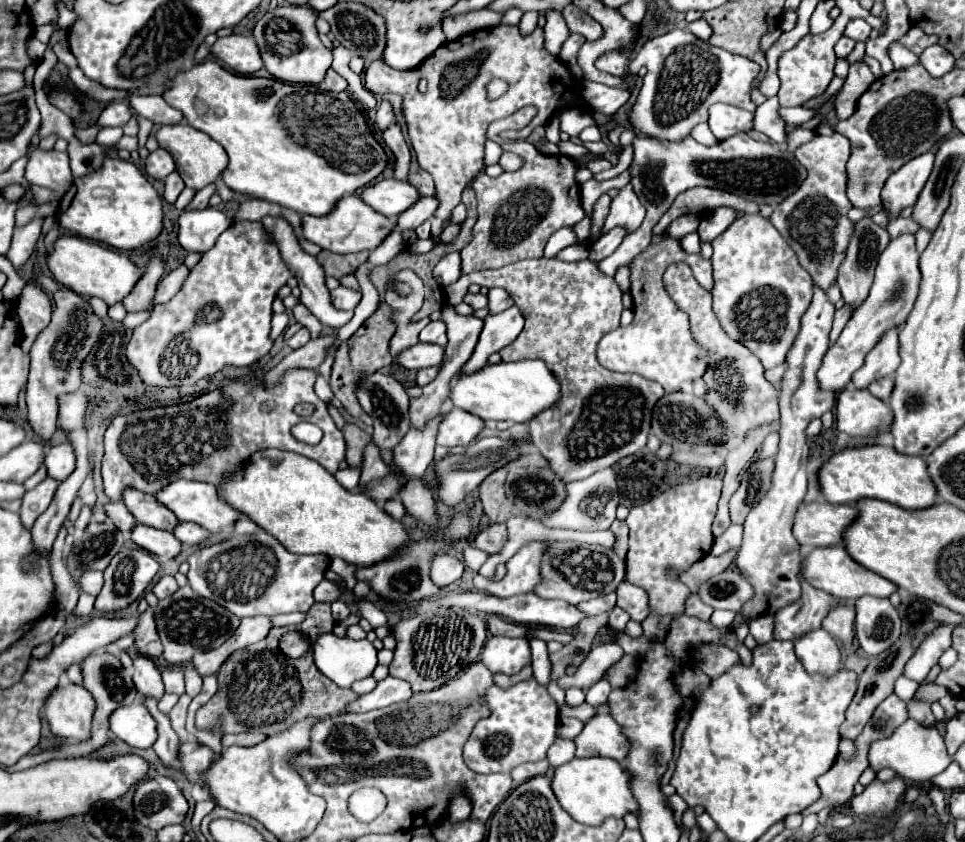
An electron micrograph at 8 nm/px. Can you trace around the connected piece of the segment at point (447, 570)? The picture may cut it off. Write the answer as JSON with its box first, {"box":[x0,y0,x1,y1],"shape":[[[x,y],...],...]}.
{"box":[431,556,465,586],"shape":[[[437,556],[431,568],[431,578],[439,586],[449,586],[463,576],[465,564],[455,556]]]}

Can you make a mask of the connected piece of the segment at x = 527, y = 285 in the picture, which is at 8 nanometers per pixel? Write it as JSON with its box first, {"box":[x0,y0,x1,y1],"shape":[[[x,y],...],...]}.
{"box":[444,258,665,484],"shape":[[[557,258],[519,260],[499,270],[481,270],[469,275],[462,274],[455,283],[444,289],[447,304],[456,306],[463,302],[472,284],[487,286],[487,288],[507,288],[507,292],[519,306],[521,314],[525,316],[523,332],[499,352],[501,360],[505,362],[545,360],[547,368],[553,372],[553,376],[557,376],[557,382],[561,384],[561,400],[553,404],[553,408],[545,408],[545,412],[533,416],[533,420],[529,422],[529,430],[531,430],[533,444],[537,446],[541,456],[549,460],[549,468],[553,468],[553,472],[561,476],[565,484],[583,480],[593,472],[609,468],[617,460],[639,452],[647,444],[647,436],[651,428],[651,410],[655,402],[665,394],[661,384],[647,380],[639,374],[621,374],[621,372],[601,368],[601,364],[597,364],[597,354],[595,354],[599,340],[605,334],[619,328],[619,318],[623,312],[623,302],[621,302],[623,292],[619,290],[619,284],[615,282],[615,278],[601,274],[597,264],[589,260],[581,260],[581,262],[561,262]]]}

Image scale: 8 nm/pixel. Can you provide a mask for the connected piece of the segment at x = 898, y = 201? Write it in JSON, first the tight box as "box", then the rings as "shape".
{"box":[881,152,935,216],"shape":[[[925,152],[925,156],[917,156],[917,160],[911,160],[901,168],[901,172],[893,172],[889,180],[885,182],[885,188],[881,192],[883,208],[891,212],[891,216],[899,216],[901,208],[913,206],[919,192],[923,190],[929,172],[933,172],[935,154]]]}

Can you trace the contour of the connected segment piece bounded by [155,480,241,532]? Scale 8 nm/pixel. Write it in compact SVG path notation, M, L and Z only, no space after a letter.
M173 480L173 484L167 484L161 492L157 492L155 498L161 504L165 504L165 508L169 508L179 520L195 522L195 524L207 528L209 532L219 532L225 526L233 526L235 520L241 516L241 512L237 512L227 502L223 502L223 500L217 498L217 492L215 492L215 486L213 484L205 484L205 482Z

